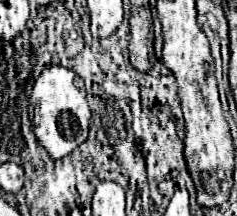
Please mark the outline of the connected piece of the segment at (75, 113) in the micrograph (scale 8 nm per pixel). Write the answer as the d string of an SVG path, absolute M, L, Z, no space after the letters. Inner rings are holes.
M50 65L42 71L42 75L36 79L32 95L30 95L30 117L34 109L34 133L40 145L50 153L52 159L62 159L64 155L70 155L80 143L88 137L88 125L90 125L90 107L86 101L84 81L66 67Z

